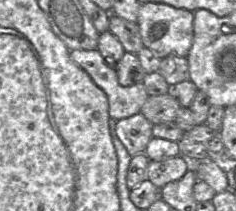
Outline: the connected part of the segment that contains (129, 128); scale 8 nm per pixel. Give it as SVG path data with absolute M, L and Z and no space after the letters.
M141 113L120 119L116 123L116 134L128 153L133 157L144 153L152 135L152 124Z

